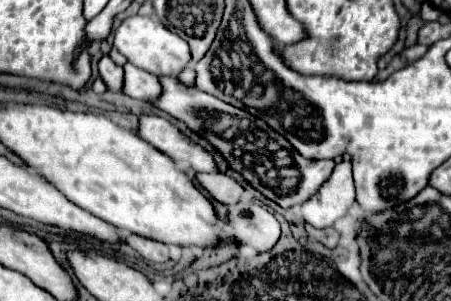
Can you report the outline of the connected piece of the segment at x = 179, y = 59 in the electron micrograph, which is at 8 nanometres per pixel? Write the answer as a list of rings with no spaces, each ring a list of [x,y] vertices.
[[[130,16],[126,18],[114,36],[114,48],[124,54],[128,58],[130,64],[154,74],[154,76],[174,76],[178,78],[180,72],[190,64],[192,56],[190,56],[190,46],[184,38],[178,38],[178,34],[166,30],[166,26],[162,26],[162,22],[152,20],[148,16]]]

